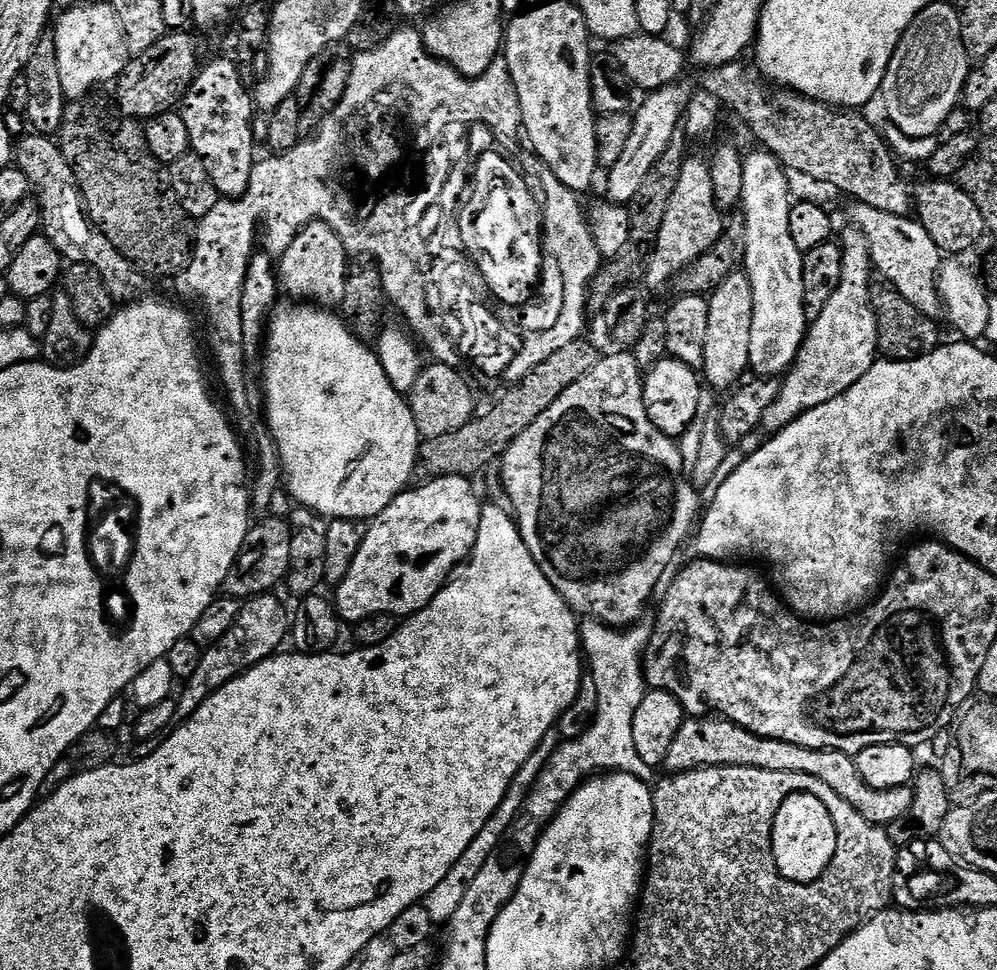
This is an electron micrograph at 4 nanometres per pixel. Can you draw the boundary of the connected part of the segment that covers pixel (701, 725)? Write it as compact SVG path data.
M711 715L685 719L684 725L678 730L674 742L670 742L670 750L666 754L663 767L669 773L689 772L695 768L757 768L758 770L774 770L786 774L810 774L810 778L818 778L838 798L850 802L866 822L881 826L894 826L898 818L908 815L911 803L914 802L912 784L904 784L901 788L878 790L870 786L858 774L855 759L847 752L830 750L829 748L807 748L794 746L790 742L762 738L742 726L723 718Z

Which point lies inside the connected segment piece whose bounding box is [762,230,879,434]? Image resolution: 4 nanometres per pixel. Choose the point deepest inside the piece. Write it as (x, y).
(839, 346)

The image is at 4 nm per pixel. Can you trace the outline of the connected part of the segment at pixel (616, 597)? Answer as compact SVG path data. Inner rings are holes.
M616 350L613 356L605 355L598 361L597 364L589 370L582 378L578 378L578 382L574 382L574 386L570 386L562 394L562 398L558 398L558 402L554 402L554 406L550 406L550 410L546 410L546 414L542 414L542 418L535 420L530 426L526 426L526 430L522 430L522 434L518 434L518 438L514 438L514 442L506 451L502 457L502 463L504 463L504 488L508 491L507 503L510 505L511 511L514 513L514 519L519 527L522 538L526 542L526 546L530 550L530 554L534 558L534 562L538 562L538 566L542 570L542 574L546 574L546 578L550 582L550 586L554 586L554 590L558 590L558 594L567 602L568 607L577 614L583 614L584 611L588 611L587 615L593 620L600 620L604 624L610 625L612 628L625 629L639 621L641 617L645 615L644 603L651 598L656 592L656 587L660 584L660 579L668 572L668 567L676 560L676 555L680 552L680 547L684 543L689 543L690 537L693 535L694 529L698 524L698 517L702 512L702 504L700 508L700 496L701 493L692 484L691 479L688 479L683 474L683 460L680 453L680 445L673 437L662 434L654 426L654 422L650 422L650 418L646 414L644 409L644 381L642 379L642 367L635 361L633 353L628 350Z

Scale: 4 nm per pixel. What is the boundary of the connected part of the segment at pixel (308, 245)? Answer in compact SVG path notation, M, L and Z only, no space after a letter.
M314 220L306 225L290 242L278 260L278 283L296 302L311 302L316 306L340 306L350 273L350 255L343 248L338 234L324 220Z

